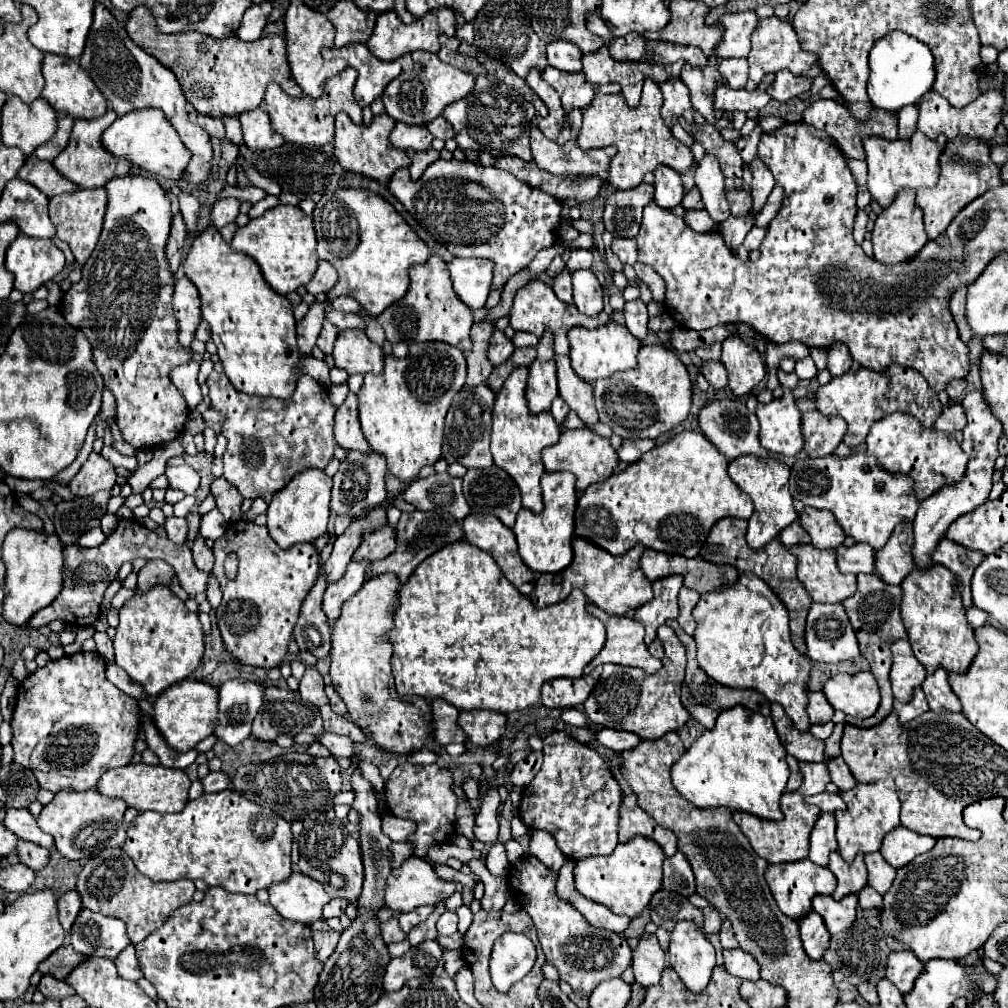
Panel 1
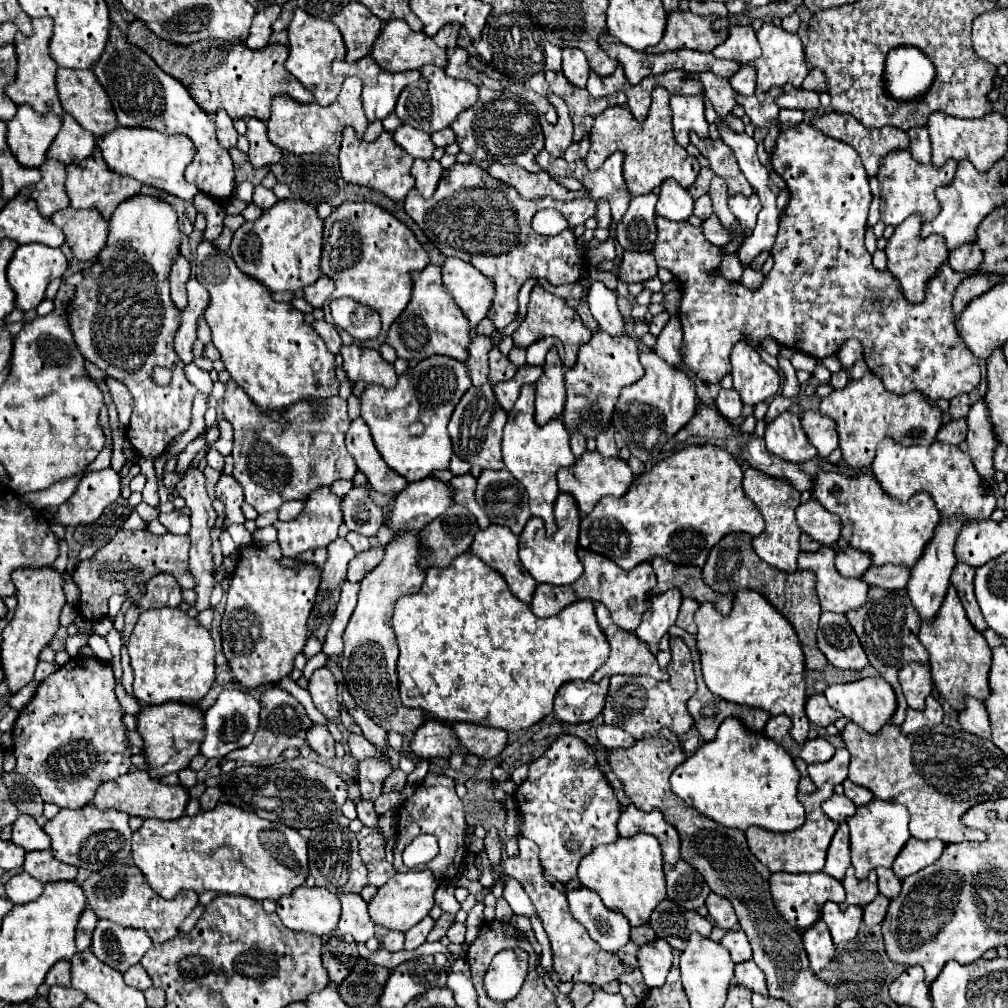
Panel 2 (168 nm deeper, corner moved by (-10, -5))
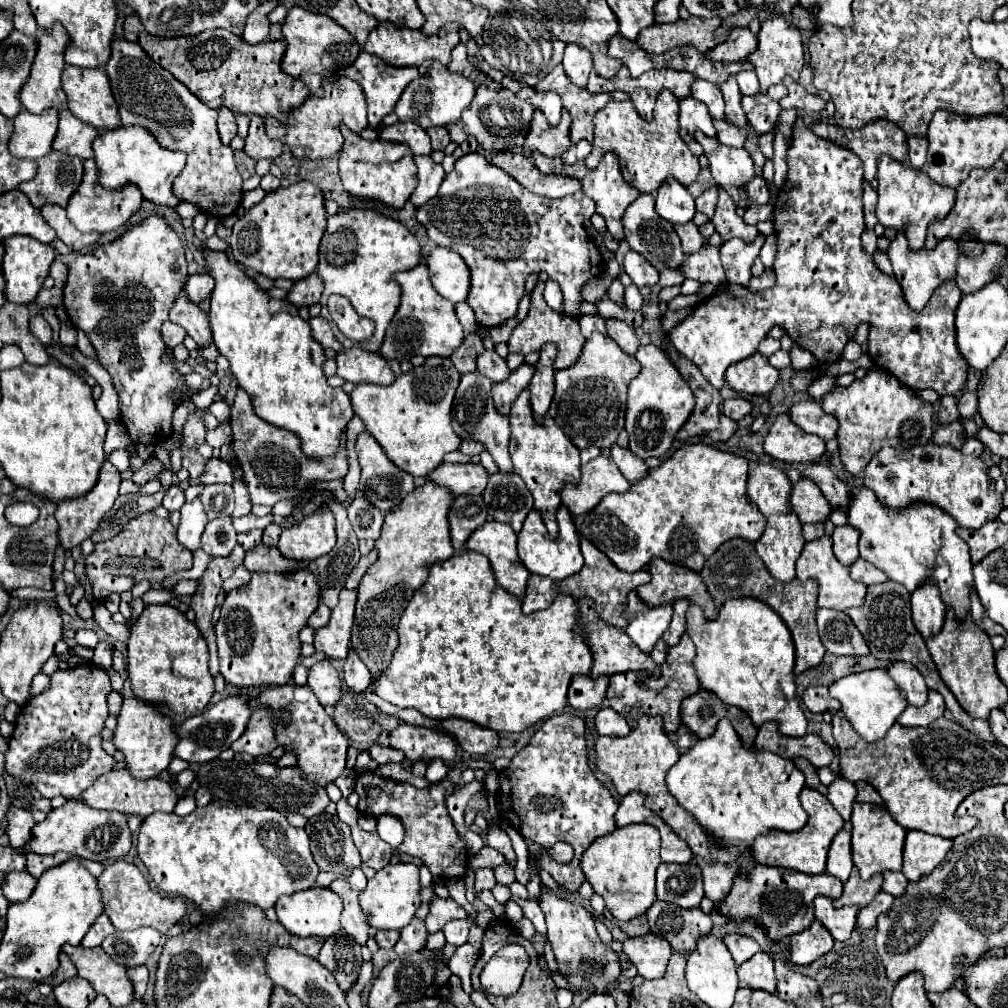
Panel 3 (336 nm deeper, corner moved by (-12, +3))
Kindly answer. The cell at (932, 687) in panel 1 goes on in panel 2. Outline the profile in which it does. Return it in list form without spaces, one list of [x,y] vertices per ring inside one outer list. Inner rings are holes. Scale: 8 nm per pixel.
[[[967,696],[967,700],[963,700],[963,704],[965,704],[965,710],[957,712],[957,722],[961,724],[961,728],[975,734],[975,736],[991,738],[987,710],[981,704],[981,700],[975,700],[973,696]]]

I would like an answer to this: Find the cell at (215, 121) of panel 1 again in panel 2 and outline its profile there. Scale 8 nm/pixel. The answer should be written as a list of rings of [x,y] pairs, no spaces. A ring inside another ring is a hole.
[[[217,110],[217,114],[215,114],[215,124],[217,124],[217,140],[219,140],[219,144],[223,146],[223,148],[233,148],[235,144],[237,144],[237,130],[233,128],[233,120],[227,116],[227,112],[223,112],[223,110]]]

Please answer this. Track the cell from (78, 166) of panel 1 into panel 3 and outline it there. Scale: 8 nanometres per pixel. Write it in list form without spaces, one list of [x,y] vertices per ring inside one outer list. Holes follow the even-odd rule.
[[[85,160],[85,176],[81,186],[77,188],[77,192],[71,196],[69,204],[67,204],[67,218],[71,220],[71,224],[75,228],[79,228],[81,232],[99,232],[99,234],[107,234],[113,232],[121,226],[125,226],[133,214],[139,212],[141,208],[141,192],[137,190],[137,186],[125,186],[123,190],[105,190],[101,188],[99,180],[97,180],[97,166],[93,160]]]

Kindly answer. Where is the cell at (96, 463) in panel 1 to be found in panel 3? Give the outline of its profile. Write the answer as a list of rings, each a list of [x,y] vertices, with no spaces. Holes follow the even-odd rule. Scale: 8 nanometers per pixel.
[[[103,462],[101,474],[99,474],[99,482],[89,494],[81,496],[77,500],[63,500],[63,502],[57,504],[55,518],[59,522],[59,544],[61,544],[61,548],[65,552],[71,552],[71,548],[75,548],[83,540],[91,538],[91,534],[99,528],[99,522],[113,508],[113,502],[119,496],[119,482],[121,482],[121,478],[119,478],[117,468],[113,468],[113,464],[109,464],[109,462]]]

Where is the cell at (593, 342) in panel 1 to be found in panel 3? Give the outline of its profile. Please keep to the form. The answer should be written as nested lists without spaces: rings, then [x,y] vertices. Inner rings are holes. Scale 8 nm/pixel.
[[[593,332],[593,336],[585,342],[577,364],[555,372],[555,396],[549,416],[577,448],[611,448],[625,424],[629,382],[639,376],[639,372],[641,364],[637,364],[633,356],[621,352],[617,342],[609,336]]]

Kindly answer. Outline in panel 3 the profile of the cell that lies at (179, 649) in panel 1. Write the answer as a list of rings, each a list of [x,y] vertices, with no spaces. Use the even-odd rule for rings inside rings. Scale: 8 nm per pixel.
[[[167,604],[145,606],[127,642],[127,674],[135,698],[159,706],[161,710],[169,710],[173,714],[201,714],[213,696],[213,678],[209,674],[207,662],[209,662],[209,650],[205,638],[201,636],[197,626],[185,618],[183,612]]]

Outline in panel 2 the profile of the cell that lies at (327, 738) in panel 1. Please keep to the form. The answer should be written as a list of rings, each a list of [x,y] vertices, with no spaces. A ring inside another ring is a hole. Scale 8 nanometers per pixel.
[[[313,724],[313,728],[307,732],[307,744],[323,758],[331,758],[335,754],[335,738],[323,724]]]

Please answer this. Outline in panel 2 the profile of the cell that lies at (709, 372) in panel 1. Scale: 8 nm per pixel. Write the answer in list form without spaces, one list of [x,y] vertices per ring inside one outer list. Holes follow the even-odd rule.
[[[719,388],[717,392],[717,398],[715,398],[715,406],[719,408],[719,412],[725,416],[725,418],[739,418],[741,416],[741,408],[743,408],[743,402],[739,398],[739,392],[735,392],[733,388],[725,390],[725,388]]]

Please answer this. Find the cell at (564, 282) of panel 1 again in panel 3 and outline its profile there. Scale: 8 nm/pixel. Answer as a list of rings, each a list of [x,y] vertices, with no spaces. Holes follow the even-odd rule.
[[[581,316],[581,320],[579,320],[579,326],[581,326],[581,334],[585,336],[585,338],[589,338],[591,336],[591,332],[601,332],[601,334],[605,334],[605,320],[601,318],[601,316]]]

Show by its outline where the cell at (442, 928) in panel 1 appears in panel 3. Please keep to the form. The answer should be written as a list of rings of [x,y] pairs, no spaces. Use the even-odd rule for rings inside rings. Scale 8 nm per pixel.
[[[453,920],[449,924],[445,924],[443,928],[445,940],[453,946],[461,946],[467,942],[467,934],[469,934],[469,922],[467,920]]]

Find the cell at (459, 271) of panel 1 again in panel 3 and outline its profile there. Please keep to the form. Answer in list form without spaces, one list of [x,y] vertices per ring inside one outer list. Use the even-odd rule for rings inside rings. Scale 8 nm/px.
[[[437,246],[425,260],[429,278],[437,294],[451,302],[465,302],[469,294],[469,268],[461,256],[449,248]]]

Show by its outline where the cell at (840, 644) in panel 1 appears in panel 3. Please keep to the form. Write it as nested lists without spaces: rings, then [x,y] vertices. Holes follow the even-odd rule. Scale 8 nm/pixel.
[[[817,608],[817,626],[819,638],[827,652],[835,656],[865,656],[869,646],[863,640],[857,626],[845,612]]]

